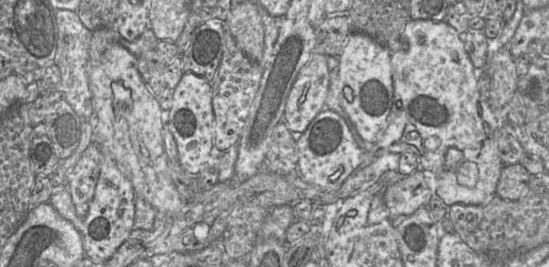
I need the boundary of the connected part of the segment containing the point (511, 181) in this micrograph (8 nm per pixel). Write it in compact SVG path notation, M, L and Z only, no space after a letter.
M518 164L504 165L497 184L496 194L506 201L516 201L525 195L532 175Z

